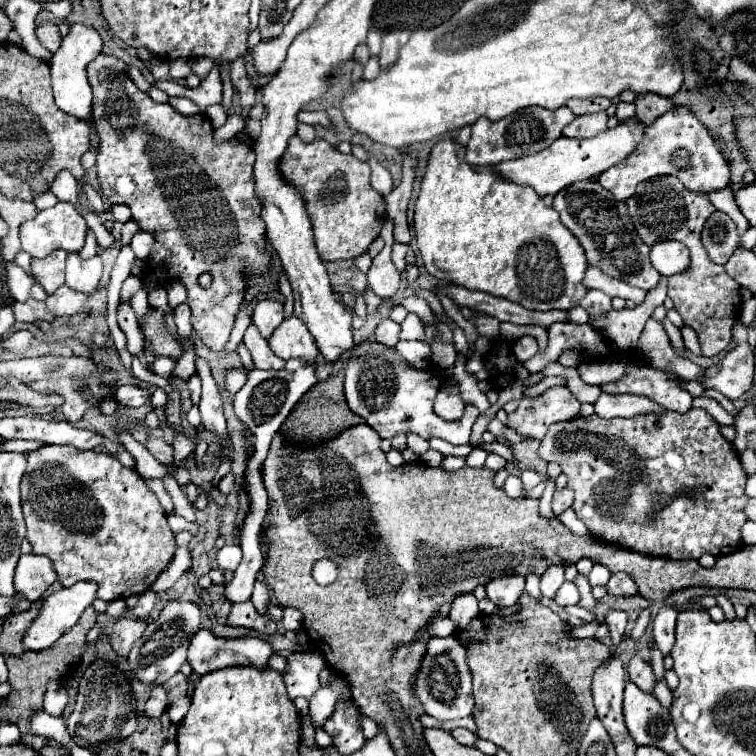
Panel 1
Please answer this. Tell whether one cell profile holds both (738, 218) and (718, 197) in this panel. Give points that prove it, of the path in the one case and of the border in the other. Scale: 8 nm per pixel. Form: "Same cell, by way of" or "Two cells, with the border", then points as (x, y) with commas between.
Same cell, by way of (729, 207)

